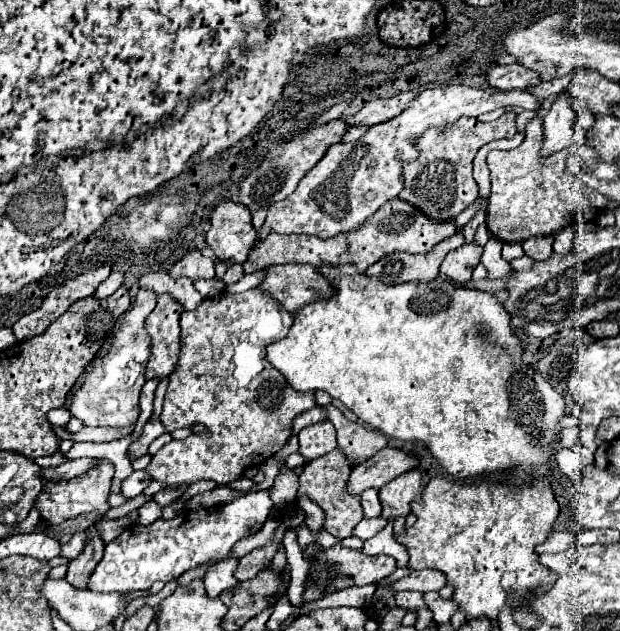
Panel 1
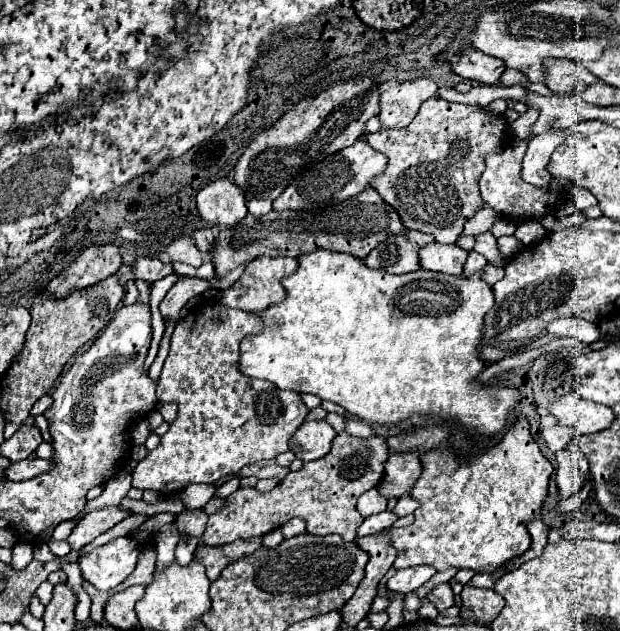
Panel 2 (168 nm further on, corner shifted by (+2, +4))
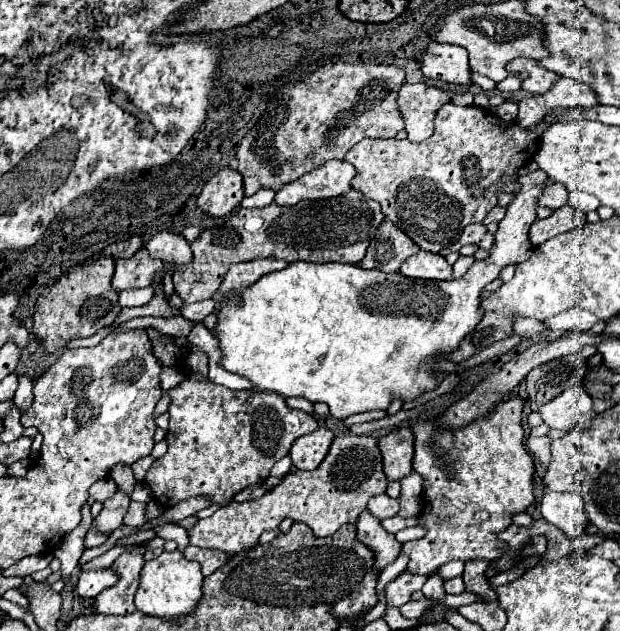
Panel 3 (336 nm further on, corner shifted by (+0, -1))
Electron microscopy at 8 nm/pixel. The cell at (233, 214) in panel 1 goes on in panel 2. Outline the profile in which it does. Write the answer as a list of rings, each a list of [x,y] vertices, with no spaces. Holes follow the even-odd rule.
[[[220,178],[204,186],[198,192],[196,202],[200,218],[208,226],[230,228],[240,224],[248,214],[244,192],[228,178]]]

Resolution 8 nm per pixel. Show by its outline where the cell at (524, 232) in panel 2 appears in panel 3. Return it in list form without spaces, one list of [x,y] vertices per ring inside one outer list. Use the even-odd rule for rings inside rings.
[[[564,205],[555,210],[550,217],[532,223],[530,243],[540,245],[542,241],[548,241],[550,237],[580,229],[584,225],[586,225],[586,213],[572,205]]]

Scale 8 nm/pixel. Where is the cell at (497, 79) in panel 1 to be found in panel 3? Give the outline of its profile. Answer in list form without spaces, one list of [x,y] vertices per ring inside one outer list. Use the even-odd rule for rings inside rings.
[[[428,43],[420,59],[420,71],[428,79],[440,79],[446,83],[470,83],[470,67],[466,63],[466,51],[454,45]]]

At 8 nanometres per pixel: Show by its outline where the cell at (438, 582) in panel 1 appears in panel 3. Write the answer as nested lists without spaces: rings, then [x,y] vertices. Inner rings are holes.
[[[404,571],[394,579],[390,585],[386,585],[386,603],[388,607],[402,607],[410,601],[414,591],[420,591],[424,585],[424,575],[414,575],[410,571]]]

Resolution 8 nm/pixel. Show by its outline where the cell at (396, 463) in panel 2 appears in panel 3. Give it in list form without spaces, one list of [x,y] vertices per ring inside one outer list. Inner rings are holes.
[[[400,427],[400,431],[392,431],[380,437],[378,447],[382,453],[384,473],[390,481],[400,481],[412,471],[414,435],[408,427]]]

